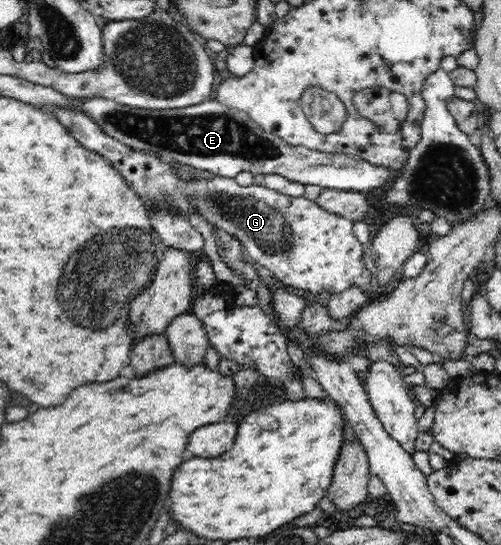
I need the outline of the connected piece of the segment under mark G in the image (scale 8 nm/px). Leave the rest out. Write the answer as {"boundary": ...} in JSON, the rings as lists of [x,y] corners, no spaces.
{"boundary":[[[63,108],[55,109],[50,113],[63,123],[67,131],[71,132],[83,147],[107,158],[116,171],[119,171],[125,177],[125,181],[133,187],[132,191],[135,191],[139,199],[143,200],[144,207],[150,213],[168,211],[172,215],[187,218],[193,213],[200,215],[207,224],[213,226],[214,232],[226,233],[231,235],[232,239],[239,240],[239,243],[243,244],[243,249],[259,265],[269,269],[271,275],[281,279],[283,283],[293,285],[297,289],[307,289],[312,294],[319,294],[321,291],[330,291],[334,294],[343,292],[347,288],[357,287],[367,297],[376,296],[371,289],[371,274],[363,264],[362,257],[366,247],[360,244],[353,234],[354,223],[350,219],[323,210],[316,200],[306,197],[295,198],[253,182],[241,186],[234,178],[217,175],[210,177],[210,174],[206,178],[195,178],[195,176],[181,178],[173,161],[143,150],[133,150],[118,139],[107,135],[103,128],[85,112]]]}

